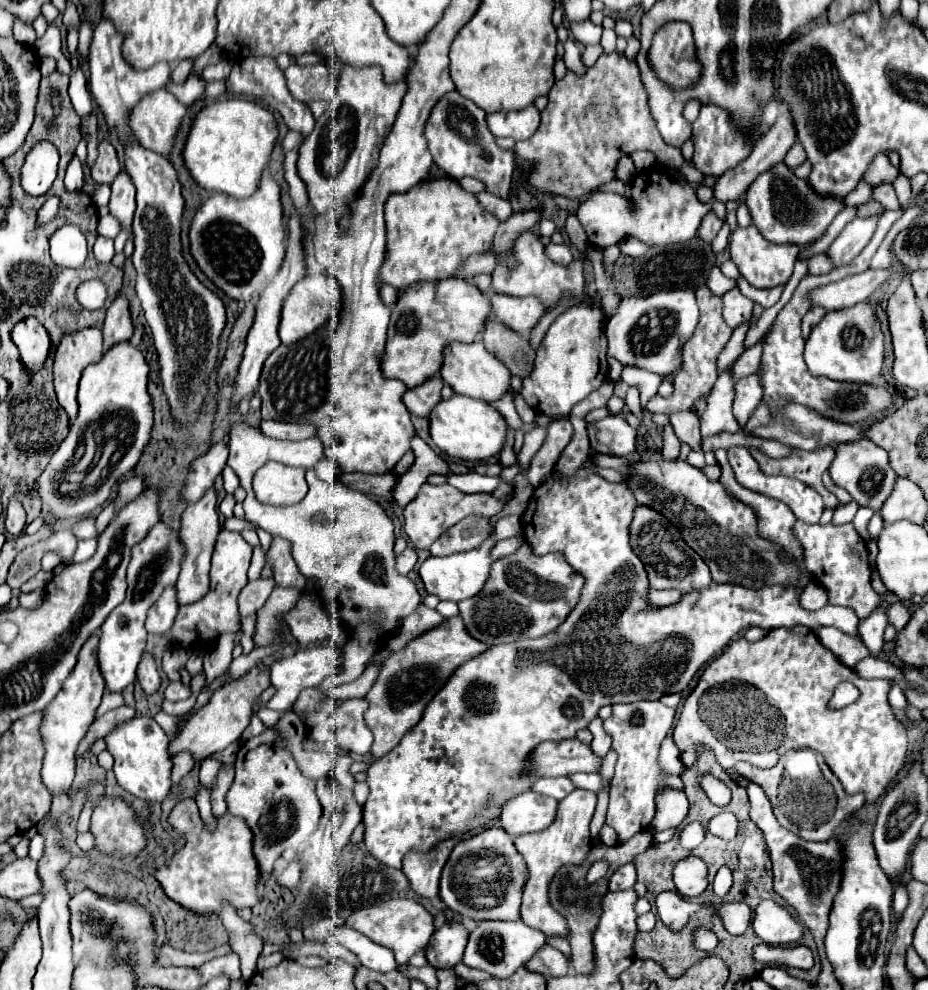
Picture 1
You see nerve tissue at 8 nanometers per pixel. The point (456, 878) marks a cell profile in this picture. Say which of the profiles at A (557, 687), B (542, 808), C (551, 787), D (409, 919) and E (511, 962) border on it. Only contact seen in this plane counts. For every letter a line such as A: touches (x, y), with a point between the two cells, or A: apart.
A: touches (480, 829)
B: touches (504, 829)
C: apart
D: apart
E: touches (497, 919)

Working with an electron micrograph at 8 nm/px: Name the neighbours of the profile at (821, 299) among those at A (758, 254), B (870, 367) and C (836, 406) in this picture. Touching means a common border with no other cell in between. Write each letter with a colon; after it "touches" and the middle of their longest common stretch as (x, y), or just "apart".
A: apart
B: touches (849, 306)
C: touches (831, 282)

